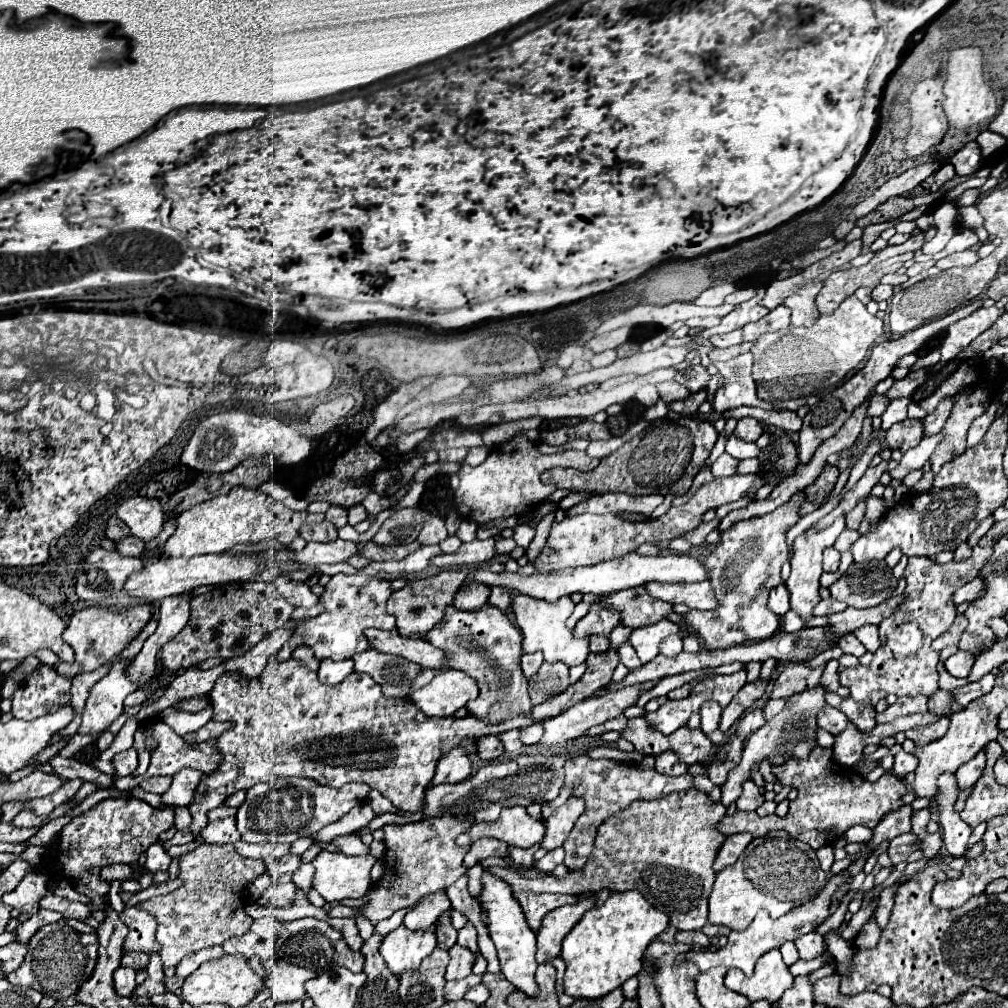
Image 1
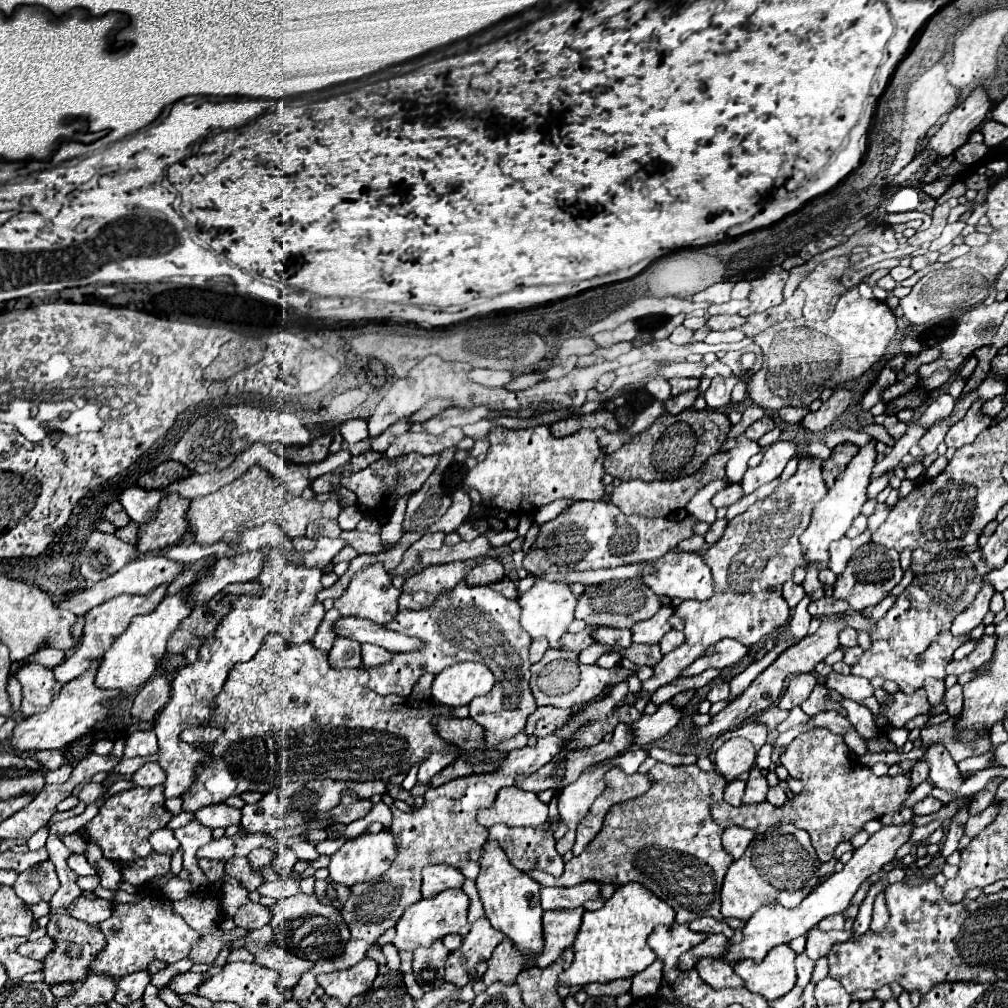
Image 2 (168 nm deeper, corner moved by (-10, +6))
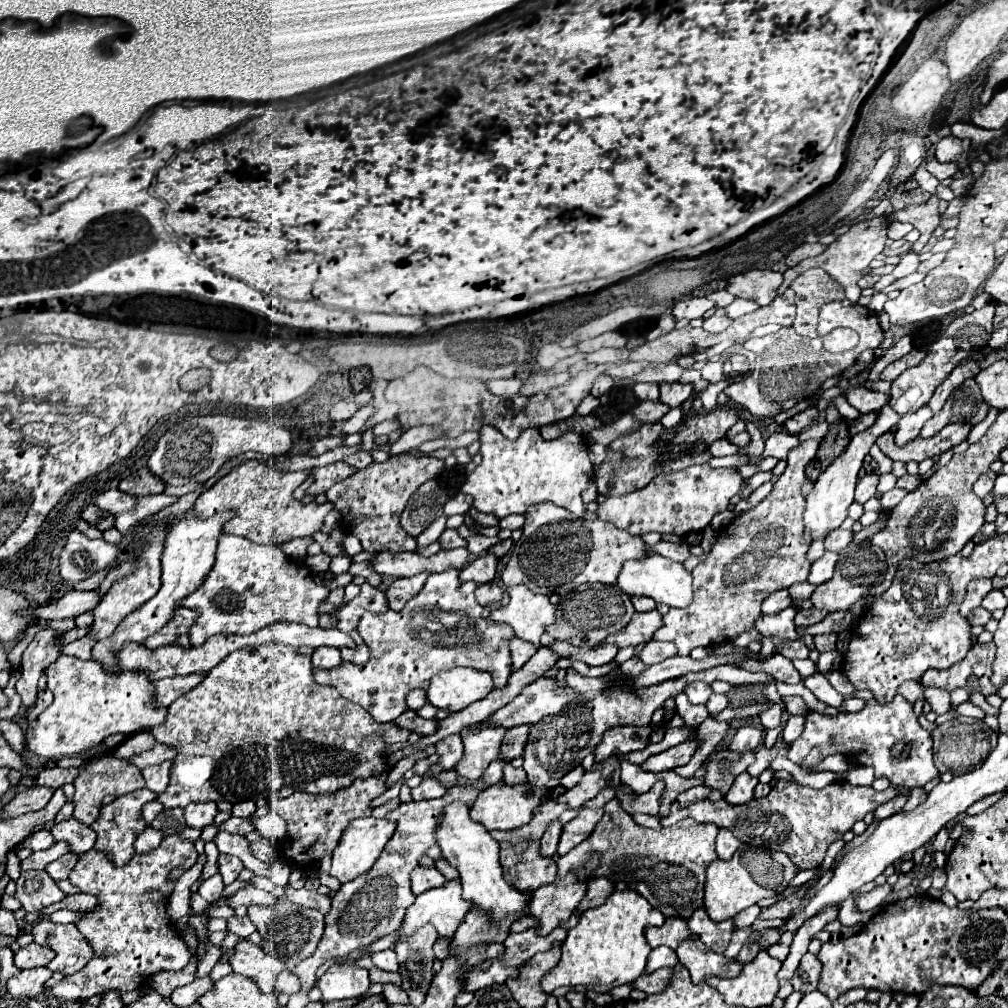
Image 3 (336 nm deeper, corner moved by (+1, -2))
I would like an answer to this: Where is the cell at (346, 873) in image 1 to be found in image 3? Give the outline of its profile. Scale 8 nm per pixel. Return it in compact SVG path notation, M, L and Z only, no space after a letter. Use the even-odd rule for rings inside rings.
M358 818L354 822L350 822L350 826L344 830L338 846L332 852L332 868L330 868L330 876L338 878L342 884L350 882L362 874L366 874L376 860L380 858L384 846L388 844L388 840L394 834L394 822L390 820L378 820L378 818Z

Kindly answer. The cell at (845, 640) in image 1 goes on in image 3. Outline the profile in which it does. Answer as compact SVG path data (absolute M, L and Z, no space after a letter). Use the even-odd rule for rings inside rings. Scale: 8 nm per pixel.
M822 634L822 636L814 638L818 652L832 652L832 650L836 650L836 640L838 640L838 634Z

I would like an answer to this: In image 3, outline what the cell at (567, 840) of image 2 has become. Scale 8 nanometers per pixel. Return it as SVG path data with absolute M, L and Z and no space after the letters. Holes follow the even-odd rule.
M554 820L548 826L546 834L540 838L540 854L542 856L554 856L556 854L556 848L558 848L558 842L560 842L560 830L562 830L562 826L560 826L558 820Z

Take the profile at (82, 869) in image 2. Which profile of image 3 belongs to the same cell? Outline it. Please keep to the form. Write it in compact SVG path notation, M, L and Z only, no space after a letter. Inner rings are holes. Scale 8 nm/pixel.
M166 836L156 850L150 854L136 854L120 868L98 850L86 852L70 872L70 882L82 892L98 896L98 906L76 924L92 944L94 958L80 972L64 976L52 986L52 994L56 998L84 1002L112 988L124 992L134 990L142 986L146 976L160 970L182 970L190 962L190 948L180 936L176 936L172 920L166 916L166 902L174 888L174 882L168 882L168 872L174 866L190 868L196 858L198 852L194 850L194 844L178 840L178 836Z

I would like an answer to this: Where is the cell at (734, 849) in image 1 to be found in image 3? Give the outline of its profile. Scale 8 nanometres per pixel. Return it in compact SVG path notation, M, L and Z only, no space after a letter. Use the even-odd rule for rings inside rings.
M720 830L718 832L718 838L716 838L716 854L720 860L730 860L732 854L738 850L740 846L740 840L728 832L728 830Z

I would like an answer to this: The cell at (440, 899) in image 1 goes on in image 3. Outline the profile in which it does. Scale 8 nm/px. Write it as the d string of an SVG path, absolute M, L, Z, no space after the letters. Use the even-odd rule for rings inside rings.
M418 866L412 874L412 892L416 896L420 896L422 892L426 890L432 890L432 888L440 888L446 884L446 878L436 870L436 868L424 868L424 866Z

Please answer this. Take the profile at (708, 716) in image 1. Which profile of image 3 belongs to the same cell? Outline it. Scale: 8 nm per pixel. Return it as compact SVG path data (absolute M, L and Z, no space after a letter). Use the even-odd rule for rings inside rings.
M692 682L690 686L686 686L684 694L688 696L688 700L692 704L706 704L708 698L710 698L710 694L712 694L712 688L706 682Z

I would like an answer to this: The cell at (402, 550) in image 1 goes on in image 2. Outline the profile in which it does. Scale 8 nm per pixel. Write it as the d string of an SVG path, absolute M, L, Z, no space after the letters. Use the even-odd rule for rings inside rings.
M351 530L351 532L341 532L341 538L343 538L351 548L355 548L359 554L363 554L363 552L377 554L377 552L383 552L383 550L385 550L385 548L381 546L381 542L379 542L379 534L363 534L363 532Z

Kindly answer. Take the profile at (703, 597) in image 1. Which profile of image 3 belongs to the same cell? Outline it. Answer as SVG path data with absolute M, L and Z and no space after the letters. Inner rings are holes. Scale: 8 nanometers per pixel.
M650 554L646 562L626 562L626 566L622 566L620 570L618 584L630 596L648 596L658 604L668 604L672 608L690 606L692 594L694 594L692 574L680 562L672 562L670 558L664 558L660 554Z

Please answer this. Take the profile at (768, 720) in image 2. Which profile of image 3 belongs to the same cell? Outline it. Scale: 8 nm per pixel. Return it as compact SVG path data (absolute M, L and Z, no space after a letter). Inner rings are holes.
M742 726L736 730L732 742L730 742L730 748L736 750L736 752L748 752L748 750L754 750L758 746L758 742L762 740L762 734L764 730L762 728L756 728L756 726Z

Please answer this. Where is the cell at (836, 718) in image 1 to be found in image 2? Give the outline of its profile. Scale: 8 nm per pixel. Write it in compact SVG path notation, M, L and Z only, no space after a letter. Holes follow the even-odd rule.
M817 684L813 688L811 696L801 704L801 710L807 716L813 716L813 714L823 712L823 710L839 710L839 708L841 708L841 694L825 688L823 684Z

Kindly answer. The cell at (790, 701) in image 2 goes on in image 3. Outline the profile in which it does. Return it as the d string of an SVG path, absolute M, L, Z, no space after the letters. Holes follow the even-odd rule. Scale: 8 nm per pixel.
M772 704L766 712L760 714L760 724L762 728L776 728L780 724L780 718L784 714L784 704Z

